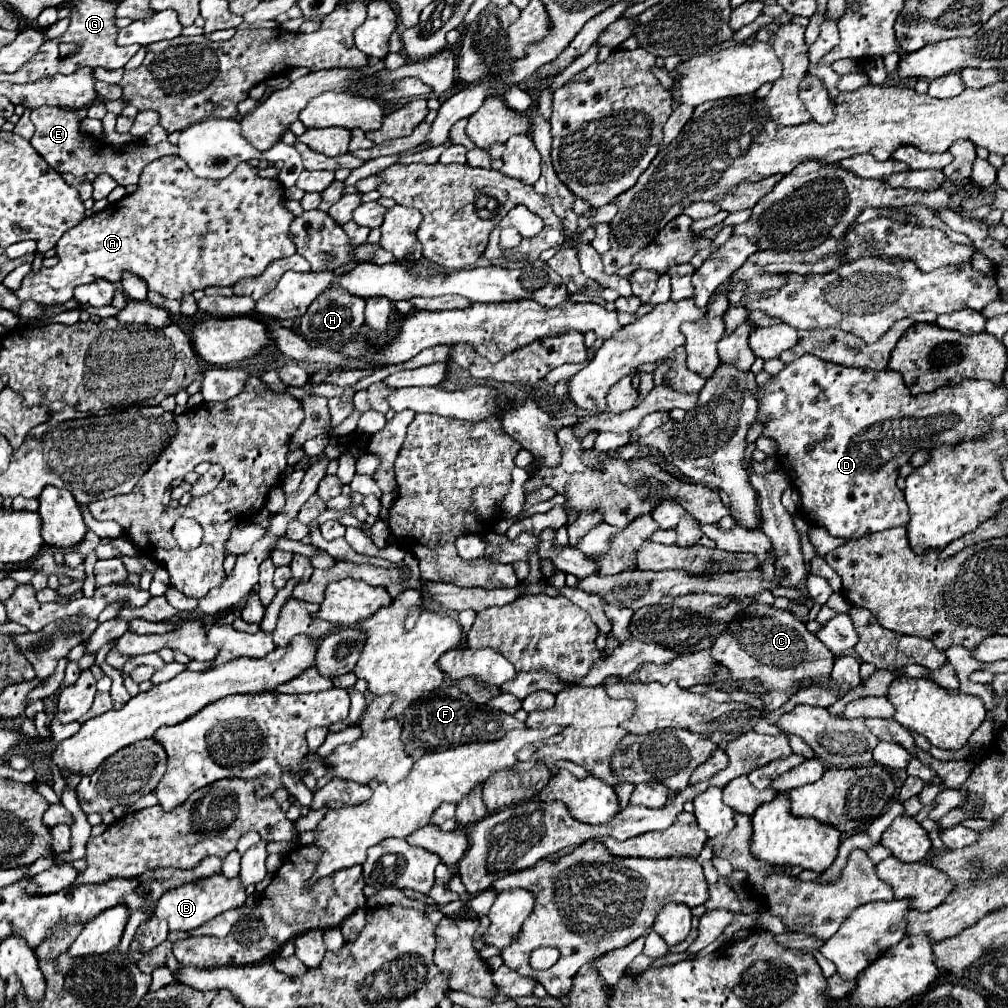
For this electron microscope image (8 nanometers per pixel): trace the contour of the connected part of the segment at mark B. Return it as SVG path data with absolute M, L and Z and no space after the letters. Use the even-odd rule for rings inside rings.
M220 873L220 875L212 875L208 879L196 879L192 883L186 883L186 885L180 885L176 889L166 891L156 901L154 917L166 919L168 925L170 925L170 931L192 931L192 929L198 929L200 925L204 925L206 921L214 919L222 911L242 907L244 903L246 903L246 893L240 885L240 879L238 877L226 879Z

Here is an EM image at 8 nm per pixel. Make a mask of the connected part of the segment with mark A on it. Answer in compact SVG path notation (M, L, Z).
M168 155L144 167L136 193L122 197L104 211L86 217L80 225L66 231L56 245L58 263L54 267L42 267L36 275L28 273L22 287L14 293L22 301L32 299L40 305L62 305L74 297L78 285L96 279L106 279L118 285L124 271L128 271L146 281L148 291L180 301L196 289L218 285L232 287L240 279L258 277L270 263L294 255L296 247L290 239L292 219L294 215L284 207L284 187L276 179L262 179L258 167L242 163L230 177L212 181L196 177L180 157Z

